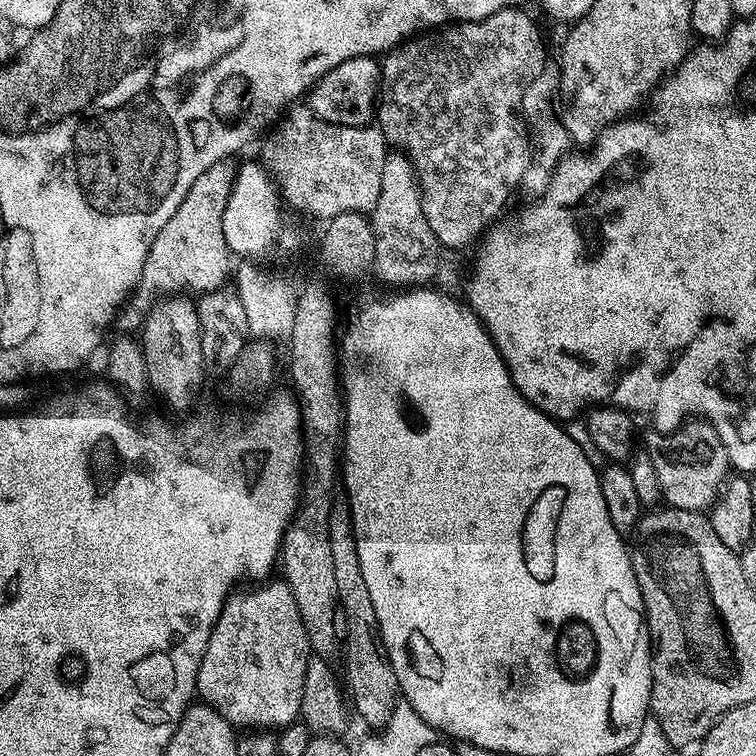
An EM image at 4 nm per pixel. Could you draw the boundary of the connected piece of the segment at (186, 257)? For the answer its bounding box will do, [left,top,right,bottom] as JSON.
[118,159,237,329]

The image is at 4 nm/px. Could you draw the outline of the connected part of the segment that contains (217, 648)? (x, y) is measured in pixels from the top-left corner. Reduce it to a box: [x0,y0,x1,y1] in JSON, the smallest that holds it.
[196,582,313,730]

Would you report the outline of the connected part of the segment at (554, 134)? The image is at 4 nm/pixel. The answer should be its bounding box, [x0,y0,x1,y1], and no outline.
[520,62,570,197]

